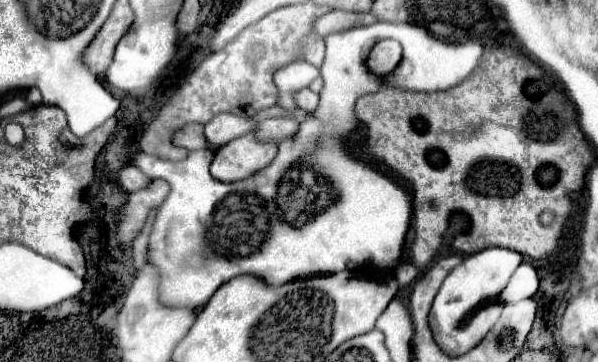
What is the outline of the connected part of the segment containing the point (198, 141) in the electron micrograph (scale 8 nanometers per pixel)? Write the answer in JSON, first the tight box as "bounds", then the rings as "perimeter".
{"bounds":[174,123,208,151],"perimeter":[[[190,123],[190,125],[182,127],[182,129],[176,131],[176,135],[174,135],[174,145],[176,145],[176,147],[184,147],[184,149],[188,149],[188,151],[208,147],[208,141],[206,141],[206,137],[204,137],[204,127],[202,127],[200,123]]]}

